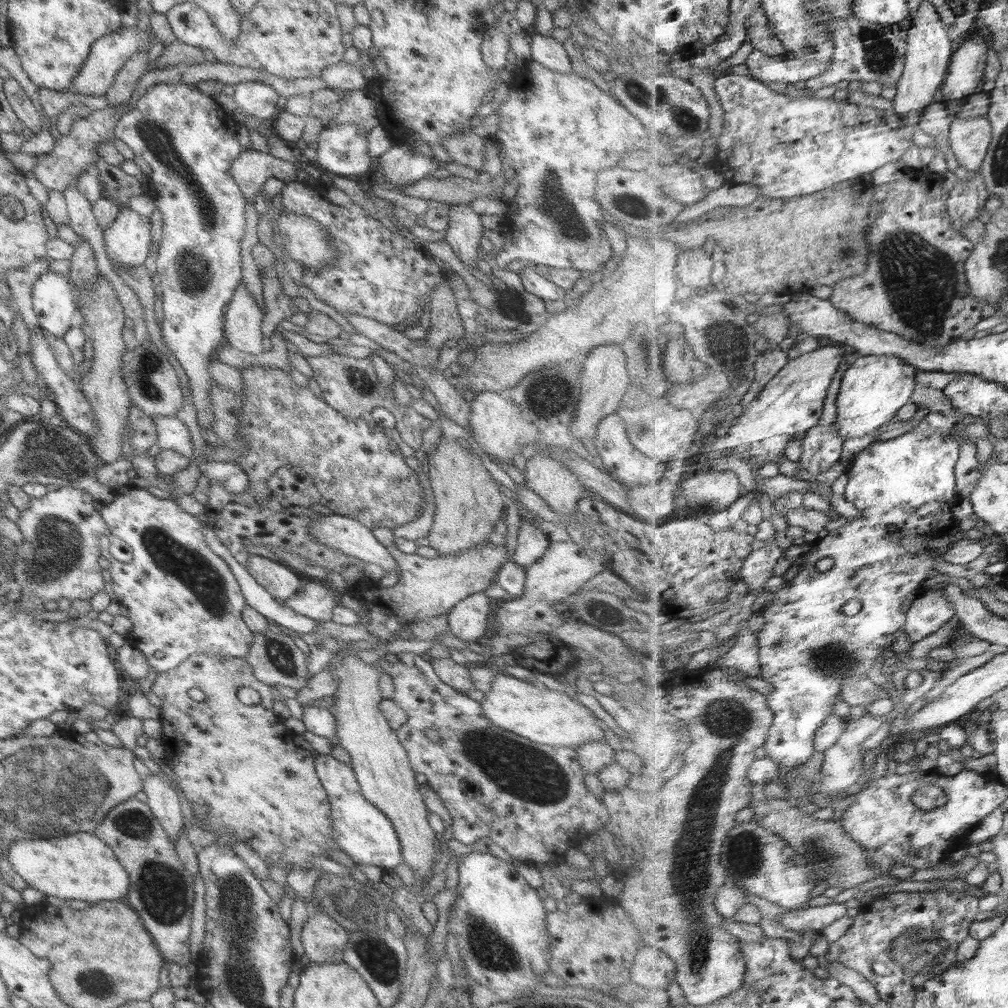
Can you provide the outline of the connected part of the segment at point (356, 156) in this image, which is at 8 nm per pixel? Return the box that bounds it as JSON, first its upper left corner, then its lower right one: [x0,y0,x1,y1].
[313,124,371,175]

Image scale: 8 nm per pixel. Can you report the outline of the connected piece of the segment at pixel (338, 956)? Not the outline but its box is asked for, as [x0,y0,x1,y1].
[300,912,348,964]

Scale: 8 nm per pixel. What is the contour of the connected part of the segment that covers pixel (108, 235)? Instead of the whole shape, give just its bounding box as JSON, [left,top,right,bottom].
[102,208,150,270]

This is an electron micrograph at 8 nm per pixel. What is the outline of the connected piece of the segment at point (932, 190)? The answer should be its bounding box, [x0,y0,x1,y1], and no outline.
[830,159,997,348]

